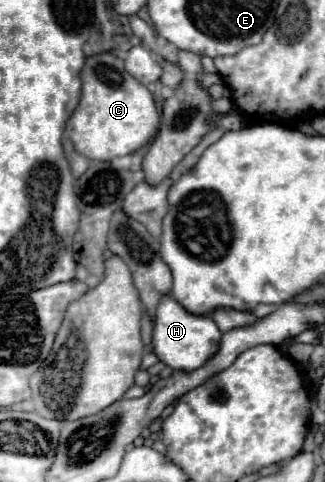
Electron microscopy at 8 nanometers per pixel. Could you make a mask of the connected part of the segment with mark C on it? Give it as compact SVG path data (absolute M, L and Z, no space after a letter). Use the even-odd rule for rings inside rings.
M108 51L88 57L80 71L80 79L82 97L66 123L66 137L84 157L94 161L112 161L138 151L156 135L160 115L152 93L126 73L122 57Z

